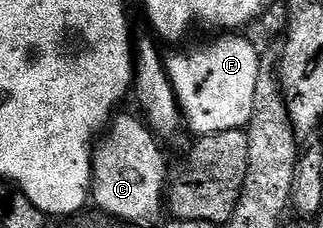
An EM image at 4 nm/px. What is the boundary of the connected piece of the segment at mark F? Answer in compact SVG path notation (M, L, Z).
M225 33L203 51L195 51L189 56L169 55L166 58L168 77L182 118L194 136L246 128L249 124L261 53L241 36Z

